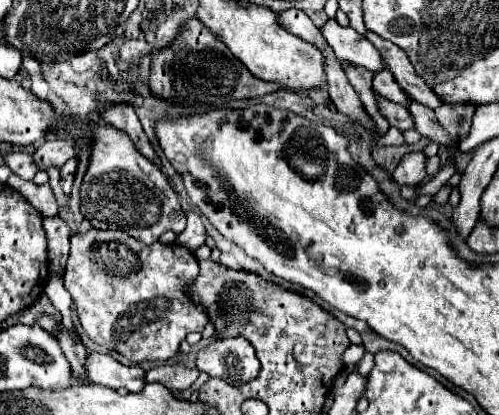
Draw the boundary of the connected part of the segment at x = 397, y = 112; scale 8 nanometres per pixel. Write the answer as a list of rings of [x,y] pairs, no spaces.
[[[377,95],[377,101],[379,101],[379,109],[381,109],[383,117],[385,117],[393,127],[397,127],[399,131],[407,131],[407,129],[413,129],[413,127],[415,127],[415,121],[411,119],[411,113],[409,113],[405,107],[395,105],[395,103],[391,103],[391,101],[379,97],[379,95]]]

